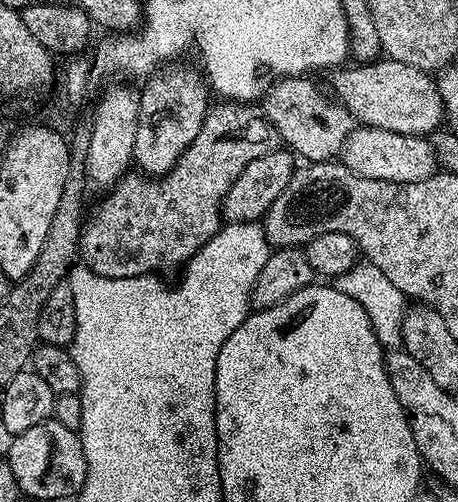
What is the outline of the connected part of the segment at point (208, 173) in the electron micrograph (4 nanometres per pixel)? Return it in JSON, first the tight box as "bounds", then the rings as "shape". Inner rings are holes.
{"bounds":[78,100,281,278],"shape":[[[220,100],[217,103],[217,106],[215,103],[209,109],[206,120],[198,132],[198,136],[194,136],[194,144],[190,144],[190,148],[186,148],[186,152],[182,152],[182,156],[176,161],[174,168],[170,168],[170,172],[159,176],[145,176],[140,172],[129,172],[101,197],[105,198],[97,204],[96,211],[92,215],[91,213],[87,215],[86,221],[83,223],[80,231],[78,254],[82,260],[84,257],[83,265],[87,269],[94,271],[98,276],[102,276],[103,278],[137,278],[143,274],[160,276],[163,275],[163,270],[179,271],[184,263],[189,262],[199,252],[202,244],[206,244],[206,240],[210,240],[210,236],[214,236],[219,232],[222,225],[224,197],[226,196],[226,192],[230,192],[230,184],[234,184],[234,180],[238,180],[238,176],[242,176],[242,172],[246,168],[246,164],[250,164],[250,160],[258,160],[258,156],[262,156],[270,149],[279,147],[281,140],[274,128],[274,124],[270,124],[270,120],[264,117],[259,105],[231,100]]]}

